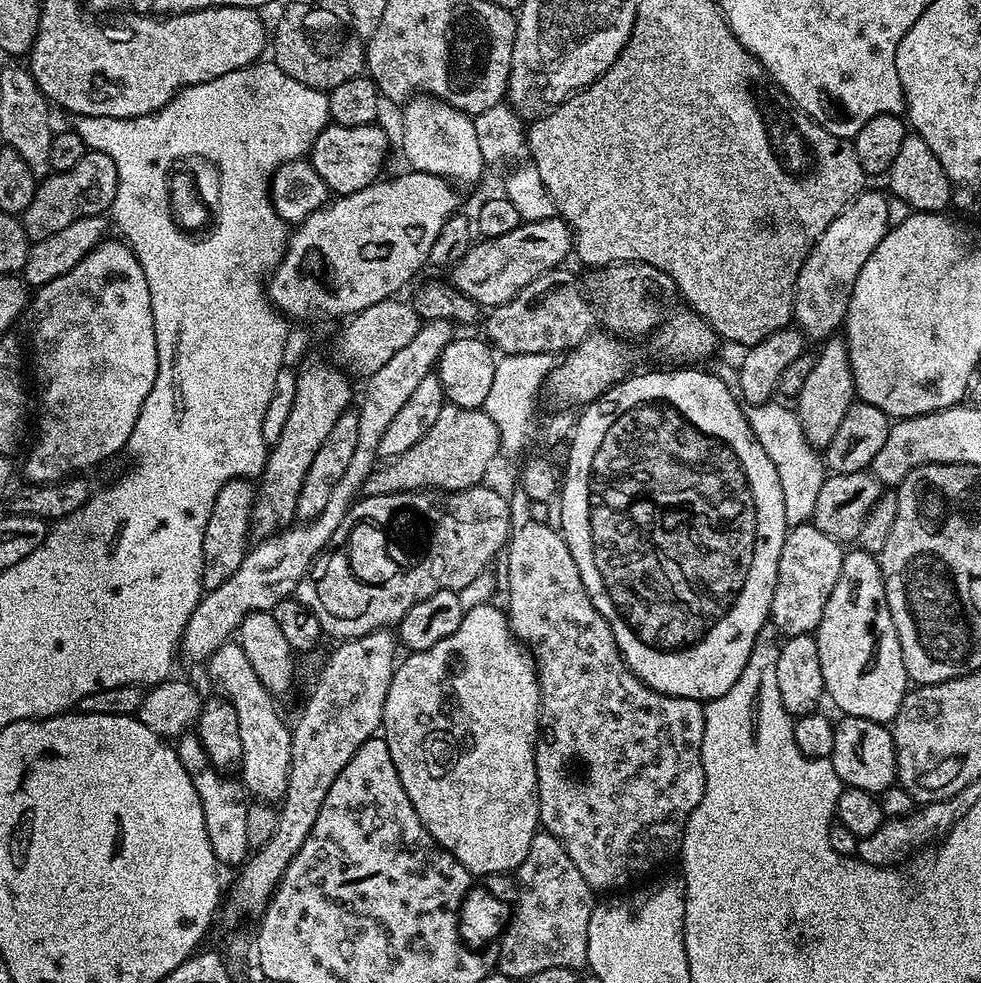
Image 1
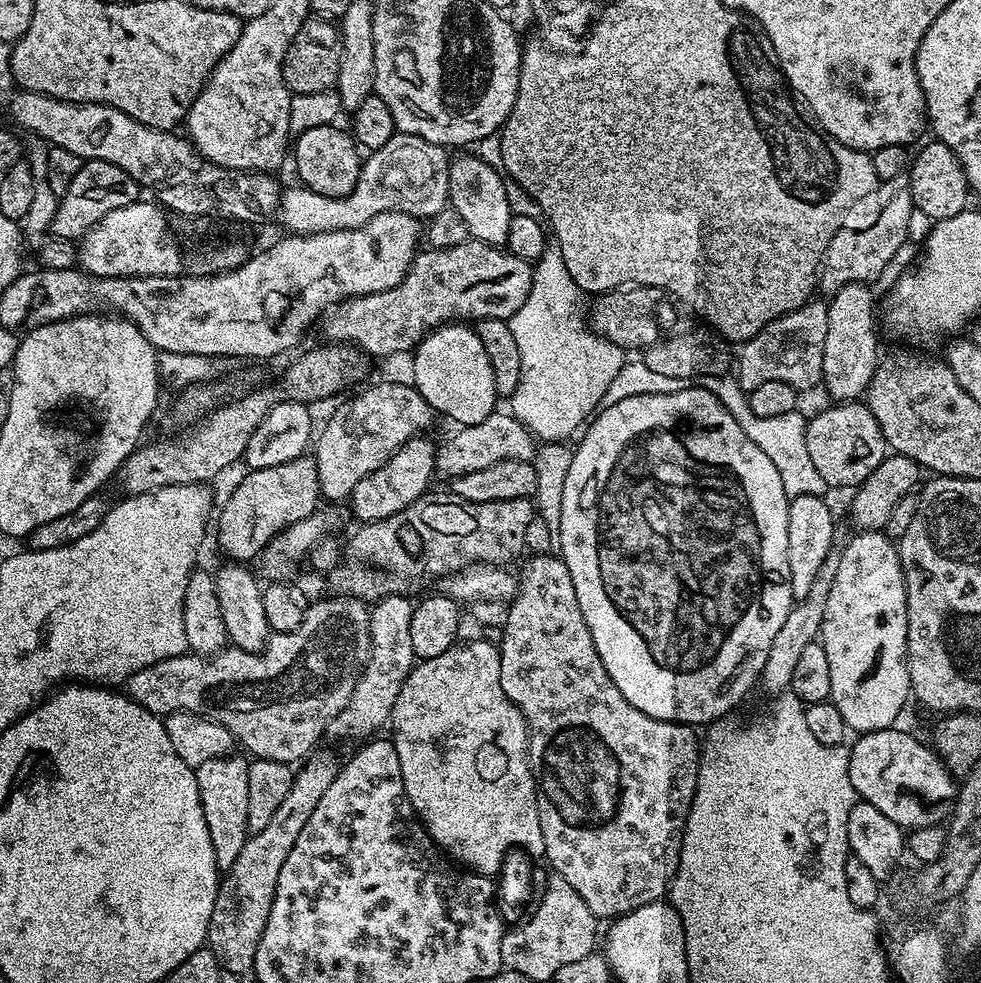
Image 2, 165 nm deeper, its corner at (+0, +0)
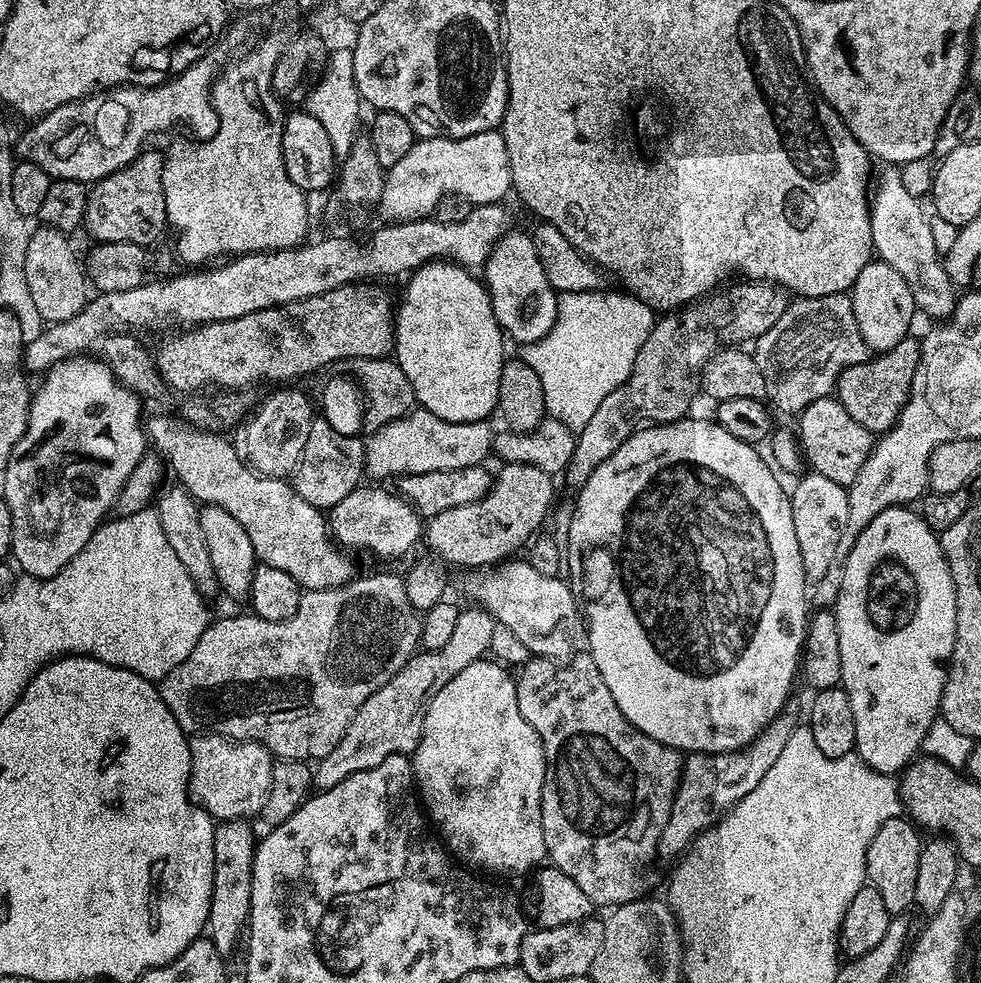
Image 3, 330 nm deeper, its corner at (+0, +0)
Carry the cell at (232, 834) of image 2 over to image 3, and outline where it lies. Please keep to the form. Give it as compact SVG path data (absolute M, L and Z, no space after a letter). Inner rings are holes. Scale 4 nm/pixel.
M225 820L215 825L214 834L214 886L210 894L210 914L206 925L207 939L214 942L220 955L228 958L236 948L236 943L241 943L242 933L248 923L250 910L250 890L252 889L252 867L254 854L258 843L258 836L252 833L251 823L248 820Z

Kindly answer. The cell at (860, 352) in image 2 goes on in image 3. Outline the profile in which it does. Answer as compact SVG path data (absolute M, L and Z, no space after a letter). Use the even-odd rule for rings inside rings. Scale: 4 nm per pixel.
M869 262L862 266L862 270L853 281L850 289L852 296L852 320L864 339L868 348L873 348L873 353L893 351L896 343L904 336L908 328L908 311L914 305L914 296L908 291L906 281L890 266L879 262Z

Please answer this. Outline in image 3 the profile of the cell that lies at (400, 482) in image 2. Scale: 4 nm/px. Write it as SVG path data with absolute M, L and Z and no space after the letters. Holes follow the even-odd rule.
M361 486L355 488L350 494L346 494L346 498L342 498L342 502L338 502L330 509L330 535L337 545L341 549L349 550L348 548L361 548L364 552L373 552L376 556L404 556L416 543L421 543L422 540L422 517L403 496L397 494L395 491L387 492L384 486L376 486L380 488L367 488L367 486Z

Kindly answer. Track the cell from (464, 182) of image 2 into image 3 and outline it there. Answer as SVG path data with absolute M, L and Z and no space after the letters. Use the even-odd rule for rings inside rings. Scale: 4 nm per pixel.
M516 230L509 232L492 247L492 253L488 256L488 261L484 263L482 269L482 280L486 285L489 296L492 297L492 309L494 318L498 322L501 332L509 341L512 340L519 346L536 344L545 336L550 329L556 317L557 293L552 291L550 282L546 282L546 272L542 270L542 264L536 254L536 247L532 241L531 235L524 236Z

